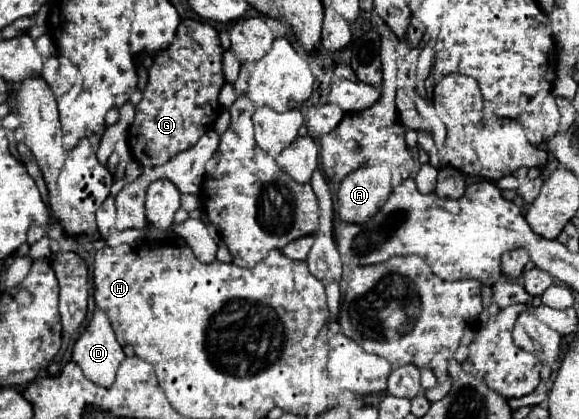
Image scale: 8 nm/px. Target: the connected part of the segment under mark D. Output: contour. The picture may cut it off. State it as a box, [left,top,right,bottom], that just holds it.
[73,310,123,386]

